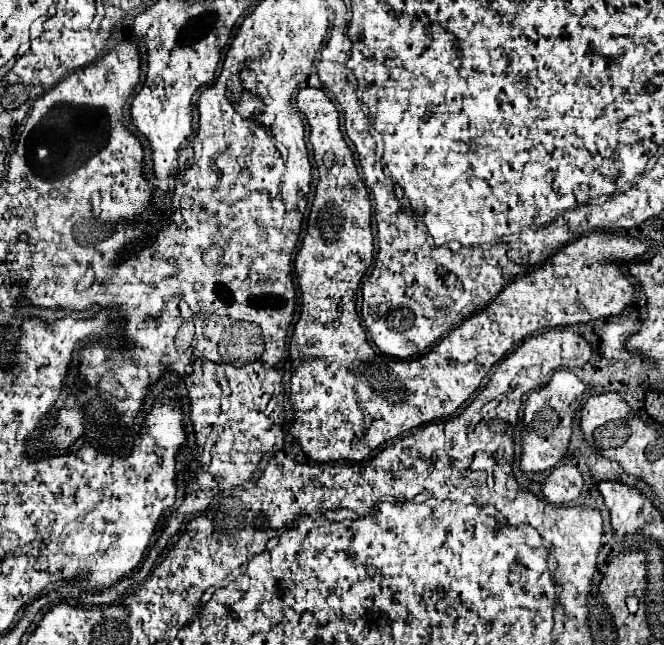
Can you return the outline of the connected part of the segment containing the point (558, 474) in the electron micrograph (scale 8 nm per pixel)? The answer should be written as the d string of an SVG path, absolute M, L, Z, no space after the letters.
M570 463L554 467L546 477L546 481L542 483L544 499L554 505L562 505L576 499L580 495L580 489L582 489L582 475Z

